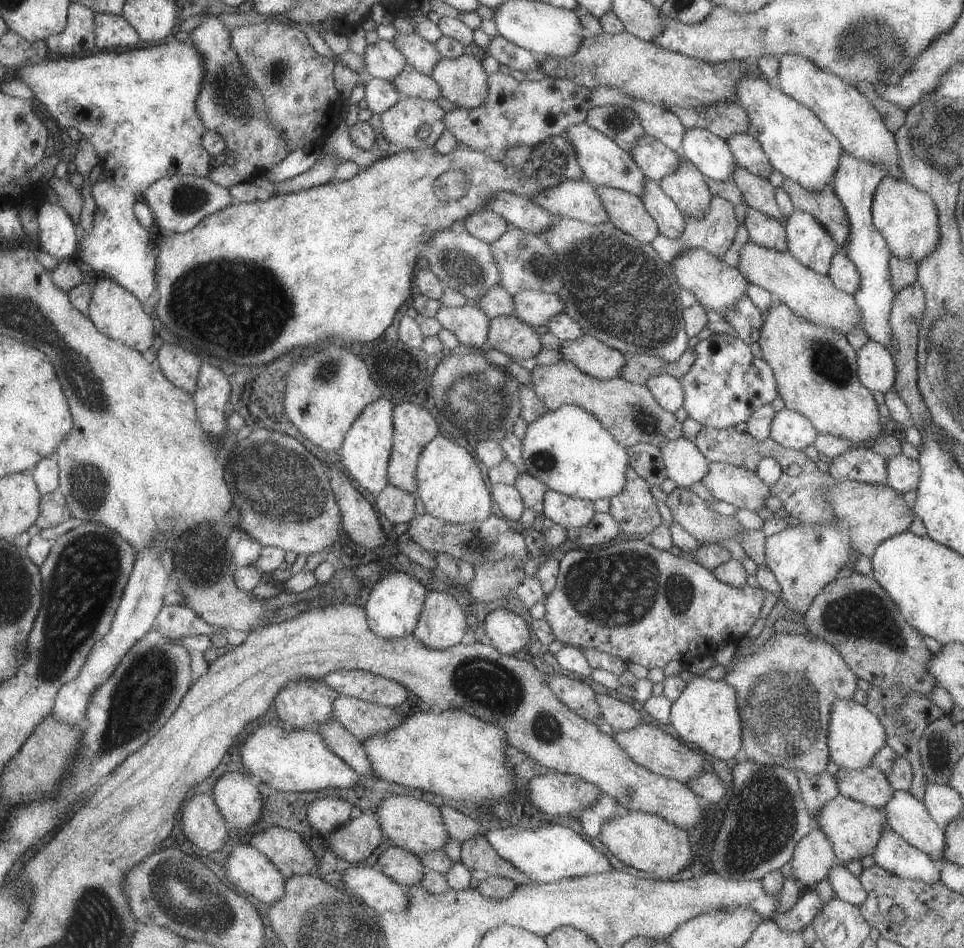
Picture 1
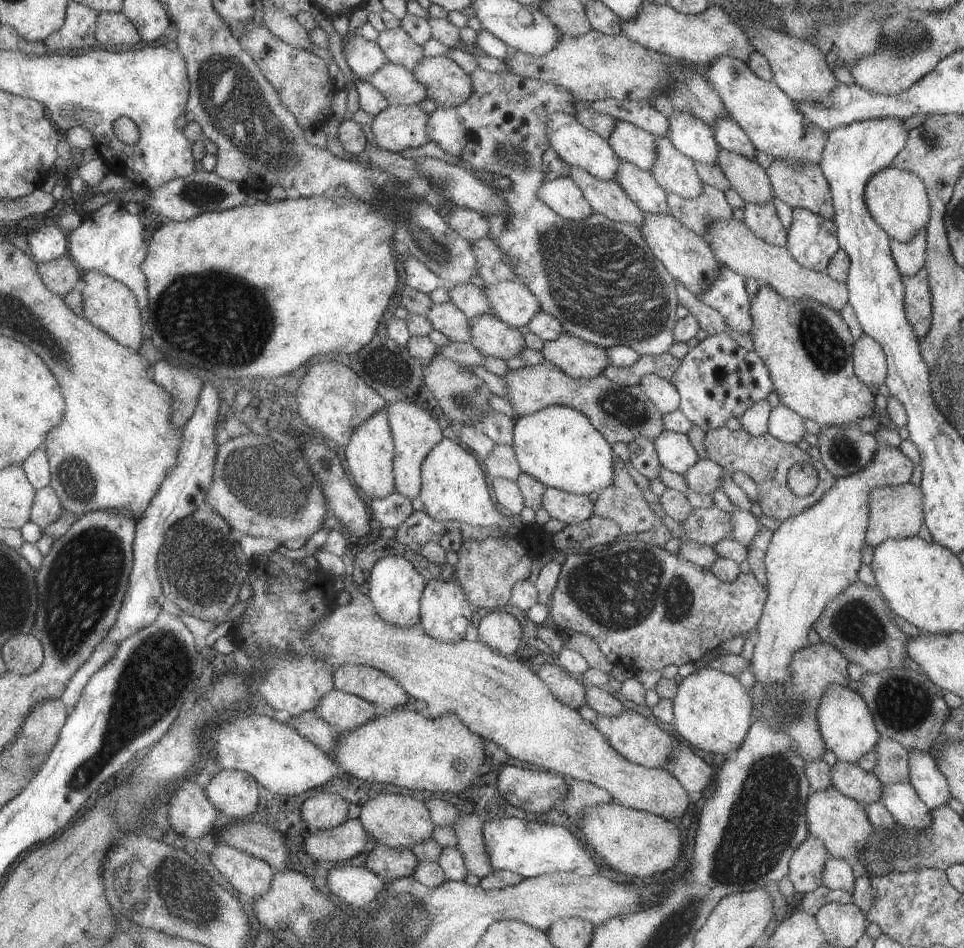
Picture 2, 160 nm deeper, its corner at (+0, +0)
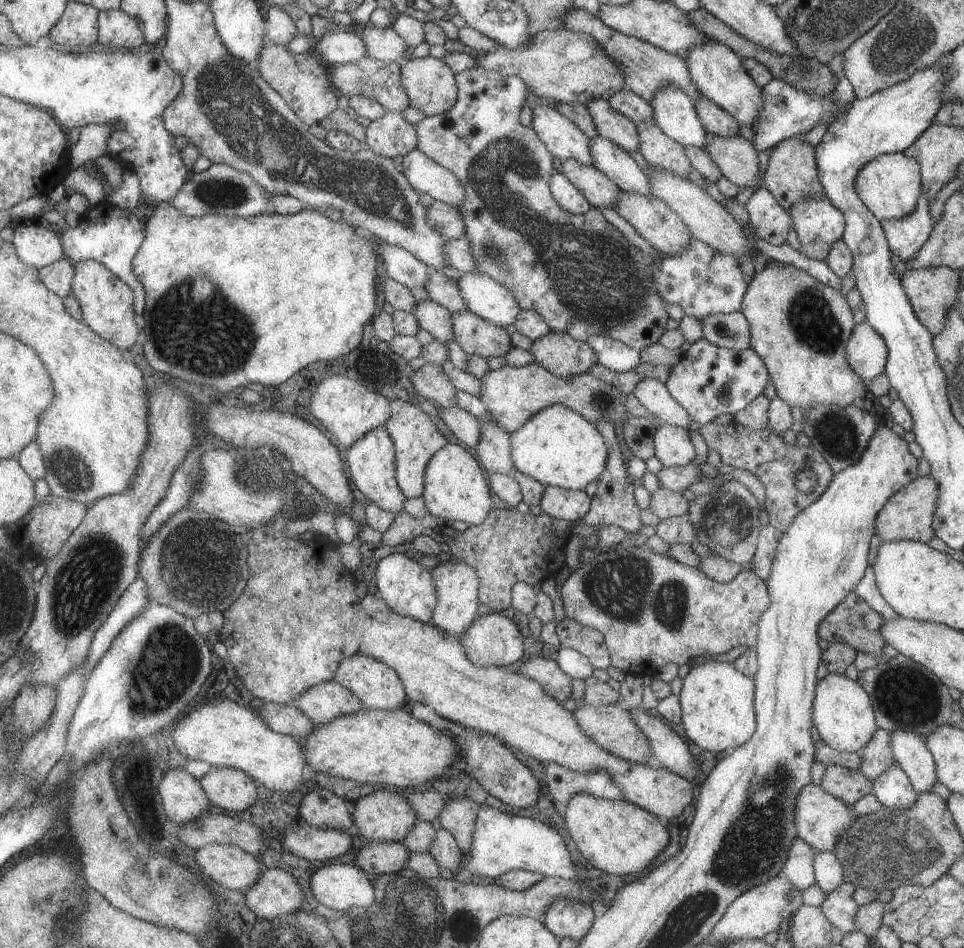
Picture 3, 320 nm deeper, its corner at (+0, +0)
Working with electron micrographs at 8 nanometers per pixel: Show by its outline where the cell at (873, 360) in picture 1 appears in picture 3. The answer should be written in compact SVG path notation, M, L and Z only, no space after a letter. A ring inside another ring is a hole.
M867 321L854 324L846 344L845 360L864 382L884 372L887 349L884 340Z

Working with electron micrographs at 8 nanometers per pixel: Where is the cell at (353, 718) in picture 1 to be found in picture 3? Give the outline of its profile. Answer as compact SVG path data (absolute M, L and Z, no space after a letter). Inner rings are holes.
M336 678L310 688L292 704L318 726L364 708L361 699L351 689L339 684Z

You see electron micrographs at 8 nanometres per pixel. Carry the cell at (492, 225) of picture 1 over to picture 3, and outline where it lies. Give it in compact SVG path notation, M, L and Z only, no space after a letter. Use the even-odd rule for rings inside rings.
M434 200L428 208L428 223L449 239L466 236L465 219L456 206Z

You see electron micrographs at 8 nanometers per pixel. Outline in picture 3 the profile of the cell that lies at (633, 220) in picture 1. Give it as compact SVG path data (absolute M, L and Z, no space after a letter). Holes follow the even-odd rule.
M577 160L560 161L560 172L587 199L591 207L612 208L616 203L618 188L593 165L584 165Z

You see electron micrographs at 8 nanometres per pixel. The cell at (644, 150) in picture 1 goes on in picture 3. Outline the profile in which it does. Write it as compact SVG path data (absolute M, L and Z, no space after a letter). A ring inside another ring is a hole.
M589 99L584 105L599 136L617 144L628 153L630 150L637 150L639 139L636 124L632 120L614 111L607 99Z

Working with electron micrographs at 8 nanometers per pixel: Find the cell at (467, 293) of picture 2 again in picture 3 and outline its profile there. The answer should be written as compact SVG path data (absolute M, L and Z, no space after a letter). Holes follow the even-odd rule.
M431 270L423 289L432 301L442 304L452 313L468 310L467 301L463 298L457 281L447 278L441 271Z

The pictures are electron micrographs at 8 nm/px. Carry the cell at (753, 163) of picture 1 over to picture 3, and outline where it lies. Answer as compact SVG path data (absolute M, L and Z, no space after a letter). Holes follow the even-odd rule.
M701 94L697 95L692 102L699 122L703 125L707 133L722 137L739 135L738 122L728 112L718 107L712 100Z

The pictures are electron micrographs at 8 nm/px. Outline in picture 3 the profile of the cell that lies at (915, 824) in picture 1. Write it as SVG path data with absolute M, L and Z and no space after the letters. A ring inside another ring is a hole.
M897 763L890 764L870 781L875 798L886 807L909 808L917 798L908 776Z

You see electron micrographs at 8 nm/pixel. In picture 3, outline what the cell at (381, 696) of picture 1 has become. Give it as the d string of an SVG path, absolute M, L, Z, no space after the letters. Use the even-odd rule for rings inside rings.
M354 654L347 657L336 672L336 679L345 688L351 689L360 699L364 708L393 710L408 698L408 692L400 674L385 661L374 656Z

